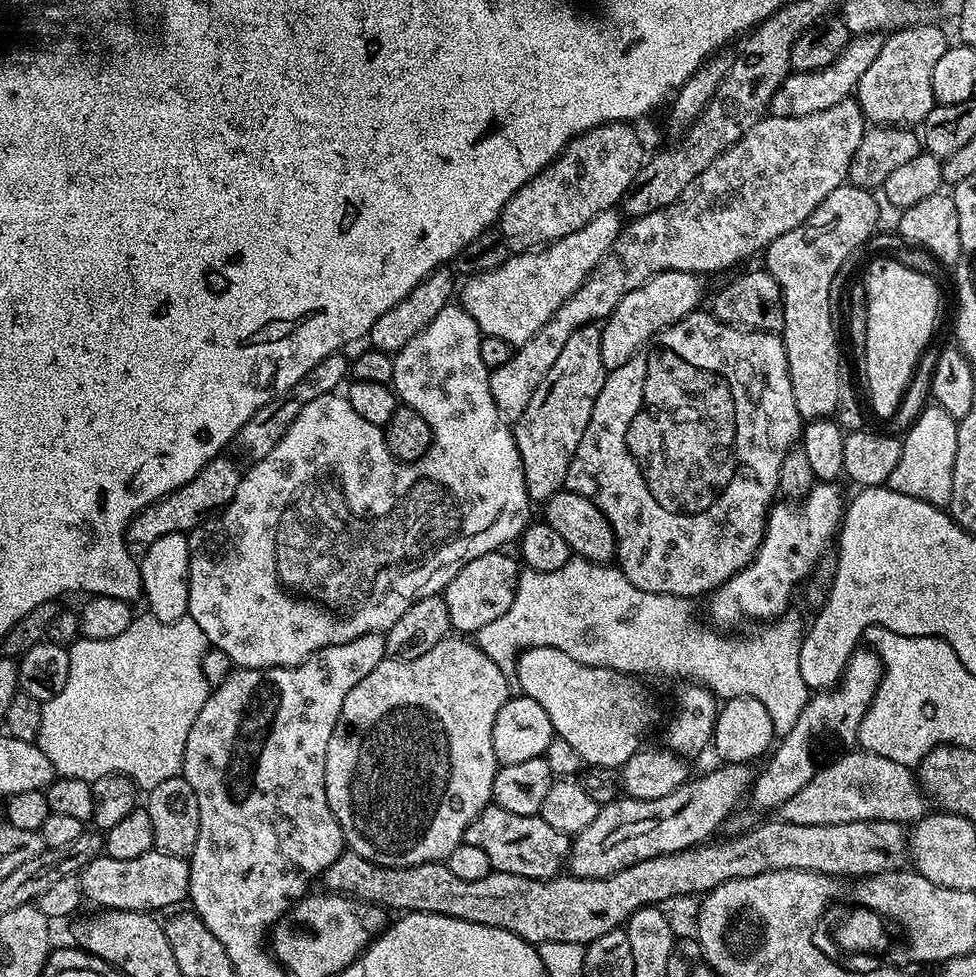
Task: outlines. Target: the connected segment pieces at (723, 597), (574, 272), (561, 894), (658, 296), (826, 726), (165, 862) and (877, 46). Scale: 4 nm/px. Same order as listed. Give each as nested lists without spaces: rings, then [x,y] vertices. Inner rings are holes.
[[[817,482],[811,490],[805,494],[803,500],[796,502],[773,503],[768,519],[764,525],[764,537],[758,546],[756,556],[738,574],[734,574],[721,588],[711,593],[708,604],[708,612],[712,615],[711,623],[717,629],[728,630],[743,620],[760,620],[759,622],[771,622],[789,611],[792,600],[792,591],[799,580],[804,580],[816,568],[816,563],[824,556],[828,547],[833,547],[837,539],[840,522],[844,518],[846,507],[845,497],[840,497],[837,485],[832,482]]]
[[[608,208],[574,234],[566,234],[539,250],[509,255],[502,266],[468,276],[459,289],[458,303],[474,318],[483,335],[503,338],[514,346],[530,342],[554,318],[558,306],[586,282],[600,259],[614,246],[621,227],[621,213],[616,208]]]
[[[779,818],[768,820],[765,824],[760,824],[749,827],[747,830],[732,834],[727,837],[729,840],[716,840],[711,842],[701,842],[695,848],[687,848],[681,852],[671,852],[670,854],[662,854],[654,858],[646,858],[642,862],[634,862],[634,866],[618,870],[612,876],[606,878],[582,878],[581,876],[574,876],[571,874],[561,874],[554,876],[550,880],[535,880],[534,878],[522,878],[518,874],[506,874],[505,872],[493,871],[486,878],[478,878],[478,882],[462,882],[462,878],[457,878],[455,874],[450,874],[447,863],[437,862],[434,864],[419,864],[413,868],[383,868],[374,862],[370,862],[366,858],[362,858],[362,854],[354,854],[351,850],[346,850],[337,858],[331,866],[324,871],[322,877],[323,887],[329,892],[337,893],[341,896],[355,898],[358,900],[365,900],[371,904],[378,904],[385,910],[393,910],[397,908],[397,913],[407,914],[409,912],[425,912],[426,914],[438,914],[439,916],[449,916],[450,918],[458,918],[466,922],[474,922],[482,926],[490,926],[491,928],[501,928],[510,934],[514,934],[518,938],[522,938],[528,944],[542,945],[546,942],[554,942],[558,946],[568,946],[564,944],[580,944],[579,946],[586,946],[590,942],[594,942],[598,938],[602,938],[602,934],[610,934],[616,928],[624,928],[627,925],[628,919],[635,914],[640,908],[647,908],[649,906],[663,905],[663,900],[668,900],[671,896],[696,896],[707,894],[713,888],[717,888],[719,884],[725,884],[731,880],[738,878],[754,878],[758,874],[766,874],[767,872],[777,872],[778,870],[802,870],[803,872],[820,872],[824,876],[833,878],[841,878],[840,876],[852,876],[851,878],[867,878],[874,874],[882,874],[883,872],[899,872],[909,863],[910,857],[908,855],[908,832],[905,825],[896,824],[892,820],[859,820],[858,822],[838,822],[837,824],[823,824],[822,826],[798,826],[791,824]]]
[[[659,272],[642,286],[630,290],[630,294],[626,294],[626,298],[614,306],[600,328],[602,366],[606,370],[622,366],[641,351],[652,336],[697,311],[701,307],[700,299],[704,296],[704,284],[700,280],[703,279],[694,272]]]
[[[860,646],[846,662],[836,687],[809,695],[798,722],[779,741],[780,749],[778,744],[767,757],[768,765],[755,773],[750,785],[750,800],[752,796],[754,807],[778,810],[787,800],[794,798],[794,794],[798,794],[798,790],[802,790],[802,786],[806,786],[806,782],[810,782],[810,778],[814,778],[821,768],[857,747],[859,727],[872,704],[883,673],[884,664],[880,661],[880,655],[867,646]]]
[[[150,851],[147,852],[146,854],[141,854],[139,858],[110,858],[109,856],[107,856],[106,854],[101,854],[98,856],[95,856],[94,859],[91,860],[91,862],[89,864],[87,864],[83,870],[79,873],[79,878],[80,878],[80,885],[82,886],[82,894],[84,895],[84,900],[87,901],[87,903],[92,903],[92,904],[97,904],[95,907],[97,909],[100,910],[115,910],[118,912],[146,912],[149,914],[156,914],[159,913],[159,908],[172,908],[175,909],[177,906],[180,905],[176,905],[175,904],[180,904],[180,903],[185,903],[185,901],[188,900],[188,887],[190,886],[190,870],[188,869],[188,865],[189,865],[189,861],[187,859],[185,859],[185,857],[182,856],[171,856],[170,854],[166,854],[165,852],[158,852],[158,851]]]
[[[880,34],[853,35],[844,50],[844,55],[839,56],[830,66],[813,72],[792,72],[774,94],[771,115],[798,118],[806,114],[814,114],[818,110],[830,110],[830,106],[849,99],[855,93],[862,74],[866,74],[870,62],[878,58],[878,50],[882,50],[884,41],[885,37]]]

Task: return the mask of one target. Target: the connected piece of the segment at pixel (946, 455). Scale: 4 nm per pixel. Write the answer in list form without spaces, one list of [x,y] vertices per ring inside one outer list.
[[[935,406],[925,407],[902,436],[902,454],[894,474],[890,474],[887,487],[898,494],[930,502],[936,508],[947,509],[954,490],[954,454],[958,450],[958,421],[946,410]]]

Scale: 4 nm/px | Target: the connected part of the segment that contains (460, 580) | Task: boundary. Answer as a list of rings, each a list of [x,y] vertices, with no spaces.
[[[497,550],[466,562],[466,566],[462,566],[462,570],[458,570],[458,574],[454,574],[454,578],[444,588],[442,595],[446,610],[450,610],[450,622],[457,633],[472,634],[468,632],[491,629],[496,620],[502,618],[506,610],[510,610],[522,568],[515,555],[507,556],[506,553]]]

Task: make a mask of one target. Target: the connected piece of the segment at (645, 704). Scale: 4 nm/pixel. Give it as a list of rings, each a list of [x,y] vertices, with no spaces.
[[[554,647],[525,648],[517,656],[519,691],[542,706],[542,710],[550,717],[553,733],[574,747],[574,752],[585,765],[617,769],[639,751],[643,743],[641,740],[652,722],[652,708],[635,677],[611,668],[586,666]]]

